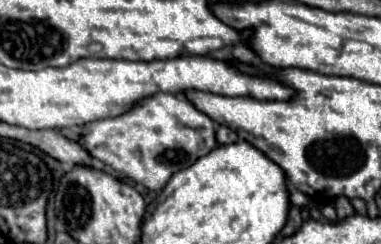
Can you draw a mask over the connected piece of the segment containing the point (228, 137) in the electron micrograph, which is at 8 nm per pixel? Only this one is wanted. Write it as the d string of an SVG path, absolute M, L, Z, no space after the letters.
M218 127L218 131L216 131L216 141L218 141L218 145L230 145L230 143L236 143L238 141L238 135L230 129L230 127Z

